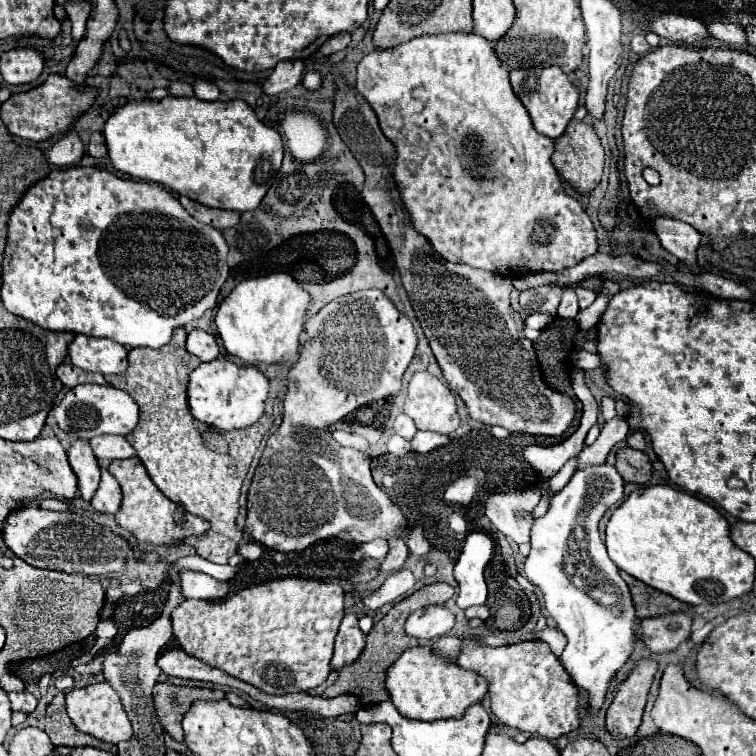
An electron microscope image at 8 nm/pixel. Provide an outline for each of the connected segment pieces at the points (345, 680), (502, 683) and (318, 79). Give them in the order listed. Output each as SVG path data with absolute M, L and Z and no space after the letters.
M430 584L430 586L424 586L424 588L416 590L416 592L410 594L408 598L400 600L380 622L376 622L376 624L372 626L372 630L370 630L368 636L366 636L366 646L364 646L362 654L358 656L358 660L340 670L338 682L332 684L330 688L326 688L324 696L326 696L326 698L334 698L334 696L340 696L340 694L354 694L354 696L360 698L360 704L362 704L362 706L380 704L380 702L390 700L390 698L388 698L388 692L384 690L384 670L386 670L392 662L396 662L396 658L402 654L404 648L418 644L416 638L412 638L412 636L408 638L408 634L404 632L404 622L406 622L406 618L408 618L412 612L420 610L420 608L426 608L426 606L432 606L432 604L444 604L444 602L450 600L452 596L454 596L454 588L452 588L452 586L448 586L448 584Z
M466 636L458 664L464 670L476 672L488 682L492 714L502 724L538 734L546 740L558 740L580 726L578 686L572 682L570 674L564 670L558 656L548 648L546 642L526 640L520 644L488 648L478 646L476 636Z
M316 70L304 72L304 76L302 76L302 86L304 86L308 92L318 92L318 90L322 88L322 76L320 76L320 72L316 72Z

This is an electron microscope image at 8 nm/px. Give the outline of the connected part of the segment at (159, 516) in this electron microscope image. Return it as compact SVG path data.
M128 458L128 460L116 460L108 466L110 474L118 480L120 488L122 488L122 506L116 512L116 522L130 530L138 540L142 542L150 542L154 546L160 544L176 544L180 542L178 538L186 538L192 534L204 534L208 532L210 524L200 518L190 514L188 510L184 510L180 504L174 504L172 500L168 500L150 480L144 464L140 462L140 458Z

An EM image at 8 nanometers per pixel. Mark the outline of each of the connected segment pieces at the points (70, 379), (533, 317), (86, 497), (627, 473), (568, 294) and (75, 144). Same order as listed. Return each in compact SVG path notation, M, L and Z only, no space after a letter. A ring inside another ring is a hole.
M62 364L58 370L56 370L56 376L58 380L68 386L68 388L74 388L78 384L86 384L90 378L88 378L88 372L72 366L72 364Z
M530 314L524 322L526 322L526 326L528 326L528 328L542 330L550 320L552 320L552 316L548 316L548 314Z
M76 440L68 452L68 460L78 478L80 498L84 502L90 502L98 488L98 482L100 482L100 468L98 468L98 460L92 454L88 442Z
M620 446L616 450L616 470L624 478L624 482L632 482L632 484L646 484L652 474L648 456L628 446Z
M566 288L564 298L562 298L560 306L558 306L558 316L560 316L560 318L574 318L576 314L578 314L578 300L576 300L576 294L574 294L570 288Z
M68 132L60 142L54 144L54 148L48 154L48 160L54 166L68 168L68 166L76 166L82 160L82 156L84 156L84 146L82 146L78 134Z

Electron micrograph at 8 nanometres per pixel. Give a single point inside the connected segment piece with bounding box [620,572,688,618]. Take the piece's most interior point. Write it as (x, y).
(647, 604)

